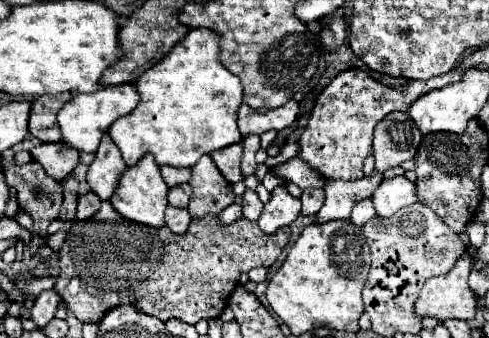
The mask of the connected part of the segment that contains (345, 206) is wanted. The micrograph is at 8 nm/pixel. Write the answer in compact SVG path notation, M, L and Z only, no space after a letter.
M373 172L371 176L365 176L363 180L355 182L343 182L343 180L327 180L323 190L325 190L325 202L315 214L317 222L329 222L329 220L347 220L353 206L359 200L371 198L379 182L383 180L383 174Z

